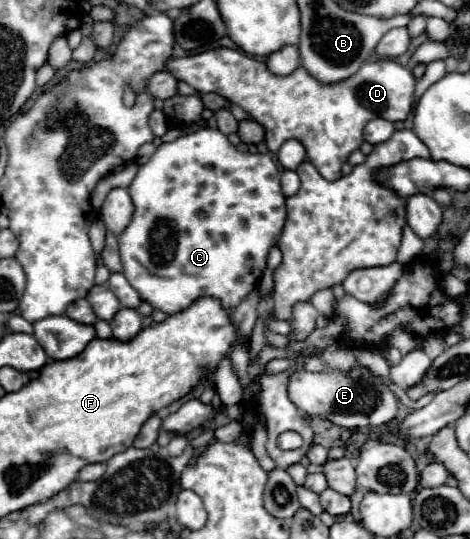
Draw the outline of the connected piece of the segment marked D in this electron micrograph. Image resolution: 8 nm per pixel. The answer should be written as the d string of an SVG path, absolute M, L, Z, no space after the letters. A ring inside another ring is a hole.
M216 48L186 58L172 58L168 60L166 70L202 94L216 92L242 106L250 118L266 128L266 146L270 152L278 152L286 140L298 138L308 152L308 160L326 180L338 180L342 176L340 168L350 152L360 148L362 128L368 120L406 120L416 84L412 70L390 58L366 62L354 76L348 76L338 84L322 84L302 66L288 76L272 74L264 60L232 48Z

